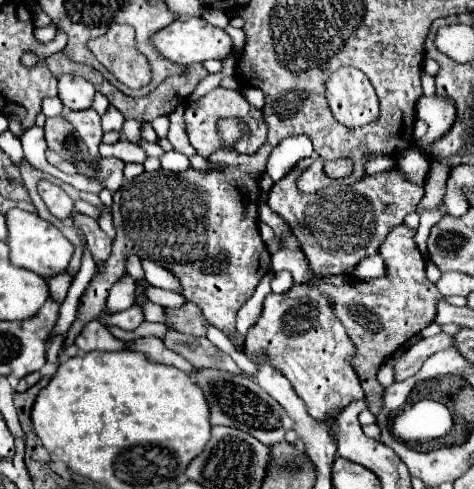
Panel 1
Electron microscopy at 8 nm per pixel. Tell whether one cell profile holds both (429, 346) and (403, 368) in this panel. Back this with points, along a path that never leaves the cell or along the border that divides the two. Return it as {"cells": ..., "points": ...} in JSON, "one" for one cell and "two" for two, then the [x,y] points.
{"cells":"one","points":[[414,355]]}

